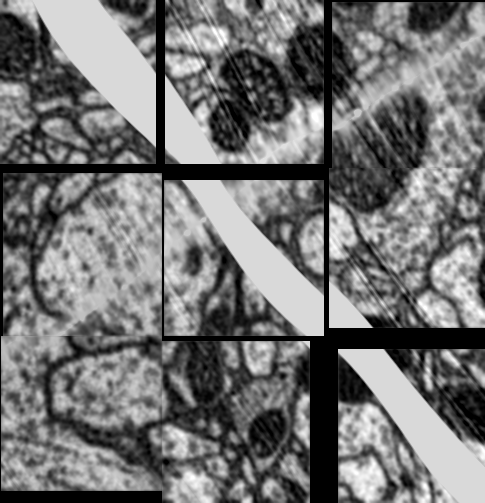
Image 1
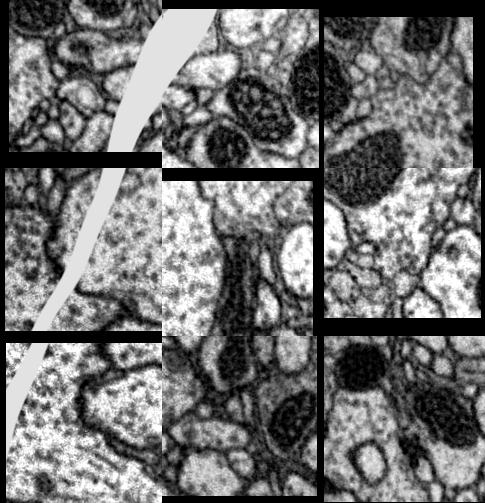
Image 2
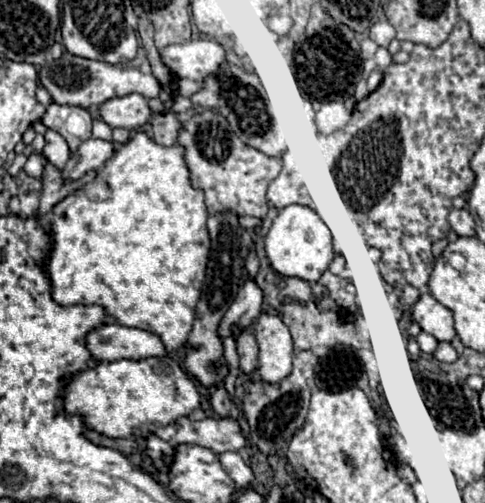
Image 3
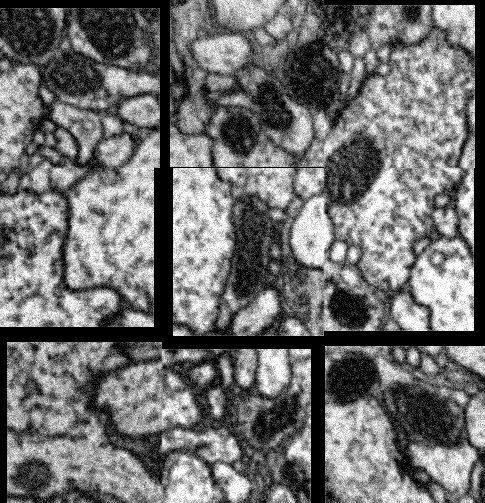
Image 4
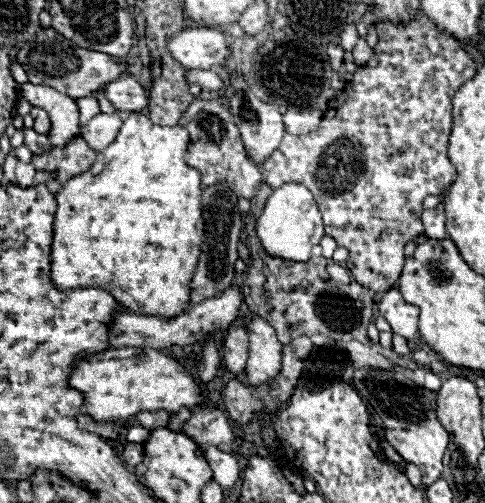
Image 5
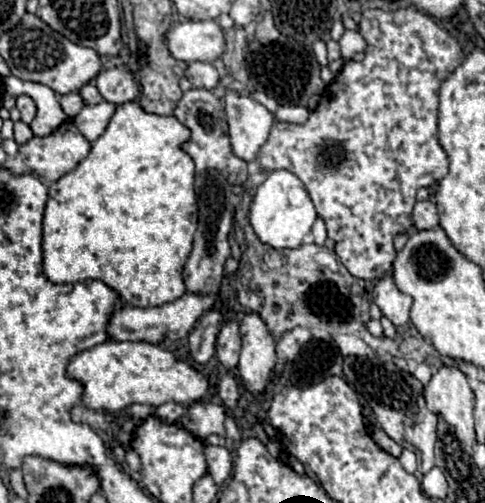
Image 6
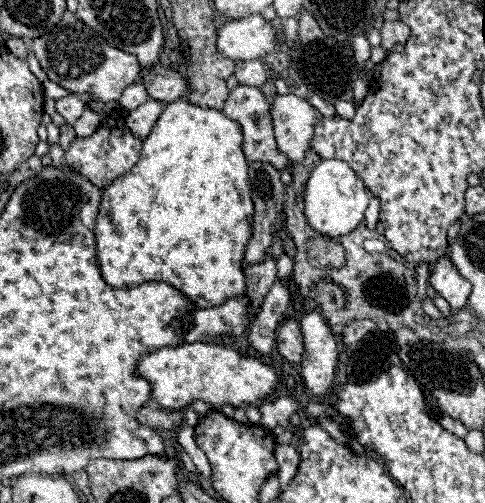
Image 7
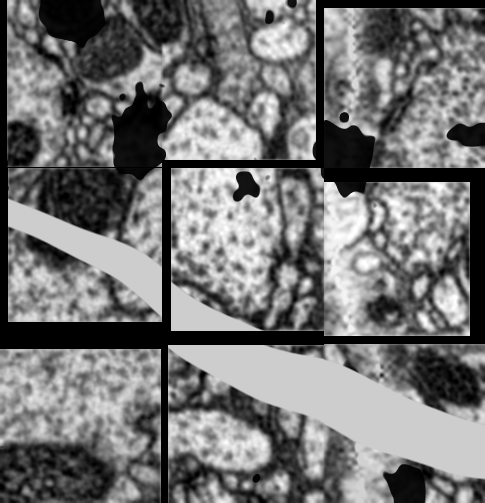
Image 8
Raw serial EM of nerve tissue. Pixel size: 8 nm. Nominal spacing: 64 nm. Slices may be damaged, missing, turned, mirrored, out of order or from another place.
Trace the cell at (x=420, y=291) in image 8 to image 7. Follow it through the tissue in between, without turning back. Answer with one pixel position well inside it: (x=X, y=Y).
(x=422, y=271)

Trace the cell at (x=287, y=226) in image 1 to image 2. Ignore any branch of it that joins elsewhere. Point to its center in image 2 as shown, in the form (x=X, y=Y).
(x=265, y=267)

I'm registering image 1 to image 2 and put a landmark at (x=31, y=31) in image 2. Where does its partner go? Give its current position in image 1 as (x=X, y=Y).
(x=6, y=71)

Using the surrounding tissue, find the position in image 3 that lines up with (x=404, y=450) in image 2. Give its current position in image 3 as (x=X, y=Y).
(x=383, y=452)

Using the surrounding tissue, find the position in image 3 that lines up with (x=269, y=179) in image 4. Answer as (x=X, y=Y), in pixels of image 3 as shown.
(x=245, y=185)

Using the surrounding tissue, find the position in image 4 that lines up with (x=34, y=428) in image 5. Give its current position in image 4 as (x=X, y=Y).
(x=66, y=443)

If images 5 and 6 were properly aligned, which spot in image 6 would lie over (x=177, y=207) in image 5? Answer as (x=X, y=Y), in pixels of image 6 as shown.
(x=167, y=200)

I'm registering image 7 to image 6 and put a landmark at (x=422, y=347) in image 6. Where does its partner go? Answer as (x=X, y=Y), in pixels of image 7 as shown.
(x=480, y=330)

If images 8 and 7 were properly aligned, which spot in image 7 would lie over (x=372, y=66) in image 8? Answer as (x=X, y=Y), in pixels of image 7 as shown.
(x=347, y=52)

